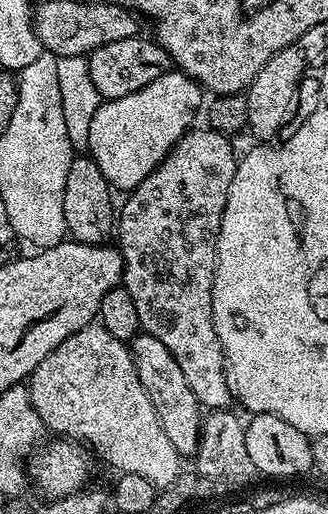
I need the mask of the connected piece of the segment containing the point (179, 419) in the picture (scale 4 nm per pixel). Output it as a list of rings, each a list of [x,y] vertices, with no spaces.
[[[145,333],[137,334],[129,349],[136,365],[136,377],[140,377],[140,385],[144,385],[144,393],[148,393],[156,409],[156,417],[160,417],[160,425],[164,425],[164,433],[168,433],[168,441],[176,445],[179,455],[183,457],[197,455],[202,440],[204,411],[192,389],[188,389],[188,381],[180,365],[176,365],[176,357],[172,357],[172,353],[168,353],[167,347],[156,341],[156,337]]]

